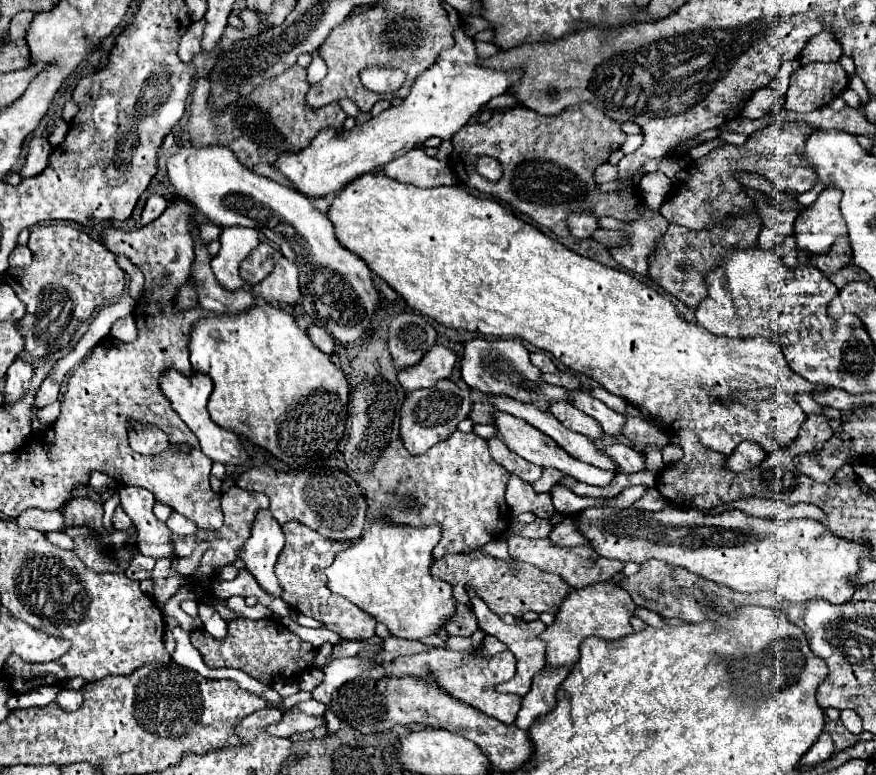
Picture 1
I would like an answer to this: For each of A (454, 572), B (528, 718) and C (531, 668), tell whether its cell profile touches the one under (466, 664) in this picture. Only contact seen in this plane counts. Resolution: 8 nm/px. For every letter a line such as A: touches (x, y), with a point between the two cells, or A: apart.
A: apart
B: touches (519, 711)
C: touches (509, 679)

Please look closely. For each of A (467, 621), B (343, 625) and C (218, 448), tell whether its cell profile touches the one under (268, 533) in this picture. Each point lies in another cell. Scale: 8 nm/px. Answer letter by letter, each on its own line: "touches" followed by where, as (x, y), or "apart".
A: apart
B: touches (277, 559)
C: apart

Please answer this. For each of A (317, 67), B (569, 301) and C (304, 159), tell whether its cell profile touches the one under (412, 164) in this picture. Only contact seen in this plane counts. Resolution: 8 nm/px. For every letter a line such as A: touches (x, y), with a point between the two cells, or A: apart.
A: apart
B: touches (414, 184)
C: touches (401, 155)

